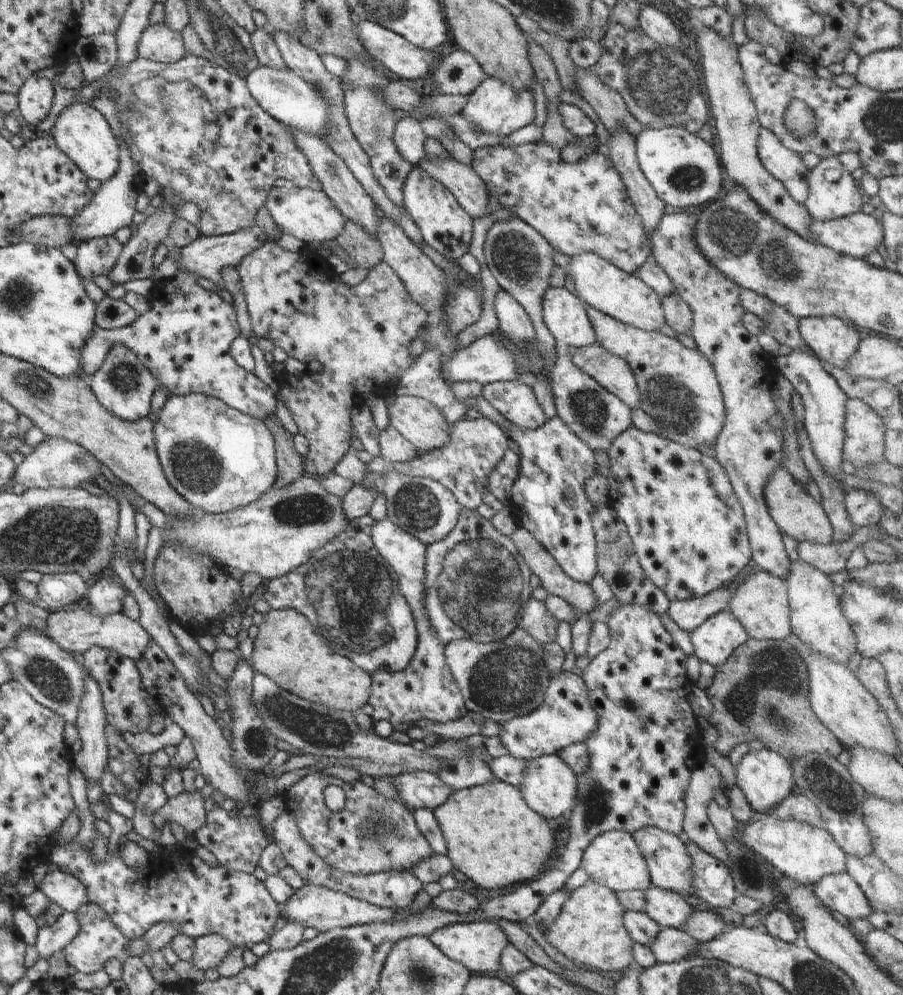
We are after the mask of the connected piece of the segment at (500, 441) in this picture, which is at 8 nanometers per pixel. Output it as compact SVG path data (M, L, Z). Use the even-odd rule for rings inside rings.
M464 416L451 424L450 442L441 449L418 454L411 461L403 463L390 463L384 458L376 457L370 463L363 463L356 457L357 450L350 445L343 459L335 466L333 474L338 474L346 480L353 480L354 484L361 484L367 472L372 471L375 478L378 474L385 474L397 470L403 475L411 477L428 477L443 484L461 504L462 508L476 511L483 503L482 493L487 488L487 478L496 463L504 456L508 448L508 437L504 431L489 418L480 417L470 420Z

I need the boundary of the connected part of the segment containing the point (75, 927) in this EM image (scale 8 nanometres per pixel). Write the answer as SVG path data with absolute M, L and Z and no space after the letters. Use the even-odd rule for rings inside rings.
M64 911L52 926L38 929L35 945L39 956L50 960L54 954L62 952L78 932L80 923L76 913Z

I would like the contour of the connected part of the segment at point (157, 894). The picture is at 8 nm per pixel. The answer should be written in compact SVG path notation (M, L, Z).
M76 838L71 843L64 845L59 842L51 848L49 854L50 862L55 865L66 866L68 873L75 876L87 890L87 900L98 905L103 913L121 930L124 936L131 941L141 938L143 934L157 922L168 921L174 923L180 933L190 935L197 939L212 933L218 933L235 948L241 950L250 944L266 942L274 932L274 926L279 921L281 906L270 896L268 889L262 881L253 874L242 871L226 870L222 865L212 867L205 864L194 852L186 850L183 846L176 846L180 855L179 862L172 862L165 854L156 855L151 860L146 871L138 871L124 864L120 853L117 851L113 856L107 852L107 857L101 863L92 860L91 852L84 852L77 844Z

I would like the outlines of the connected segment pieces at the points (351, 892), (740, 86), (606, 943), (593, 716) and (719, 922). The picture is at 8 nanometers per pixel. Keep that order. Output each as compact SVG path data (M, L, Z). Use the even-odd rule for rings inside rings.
M288 810L277 816L272 823L272 830L274 830L275 843L282 851L285 861L298 872L298 876L302 878L305 885L326 887L330 890L347 894L352 898L369 902L372 906L391 910L406 909L408 905L412 904L418 892L423 889L423 884L409 870L392 869L379 873L353 875L335 869L326 861L323 861L314 852L314 849L311 849L311 846L300 833L299 824L295 816Z
M702 24L697 34L697 48L701 54L701 70L704 76L704 92L710 101L710 112L714 116L714 128L718 132L720 146L720 163L724 166L729 178L736 185L743 187L750 198L778 224L794 231L803 239L816 242L811 233L811 216L804 205L796 202L787 192L786 187L777 181L762 164L757 153L759 130L763 127L759 123L757 110L753 98L747 89L743 68L739 61L739 49L734 43L732 35L721 36L718 31Z
M588 881L570 892L563 902L561 913L553 920L549 928L544 931L545 938L558 952L569 960L576 960L580 964L592 966L594 970L605 973L607 970L620 972L635 963L633 944L635 943L627 933L623 916L627 910L618 902L616 893L594 881Z
M560 672L558 676L553 676L544 702L535 711L500 724L502 730L499 736L510 755L527 761L542 755L557 754L572 743L583 743L596 730L597 714L579 672Z
M706 909L694 912L681 930L703 943L714 940L718 935L724 934L732 927L714 910Z

